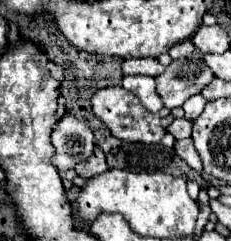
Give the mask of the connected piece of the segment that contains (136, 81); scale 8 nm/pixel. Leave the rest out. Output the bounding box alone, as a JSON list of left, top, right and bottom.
[122,75,164,112]

